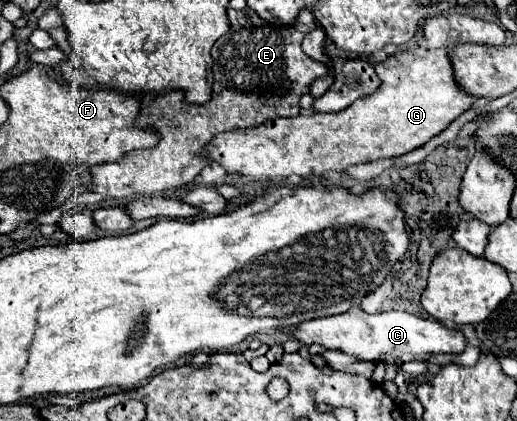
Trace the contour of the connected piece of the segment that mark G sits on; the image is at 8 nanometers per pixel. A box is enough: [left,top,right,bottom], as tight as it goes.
[204,47,474,181]

